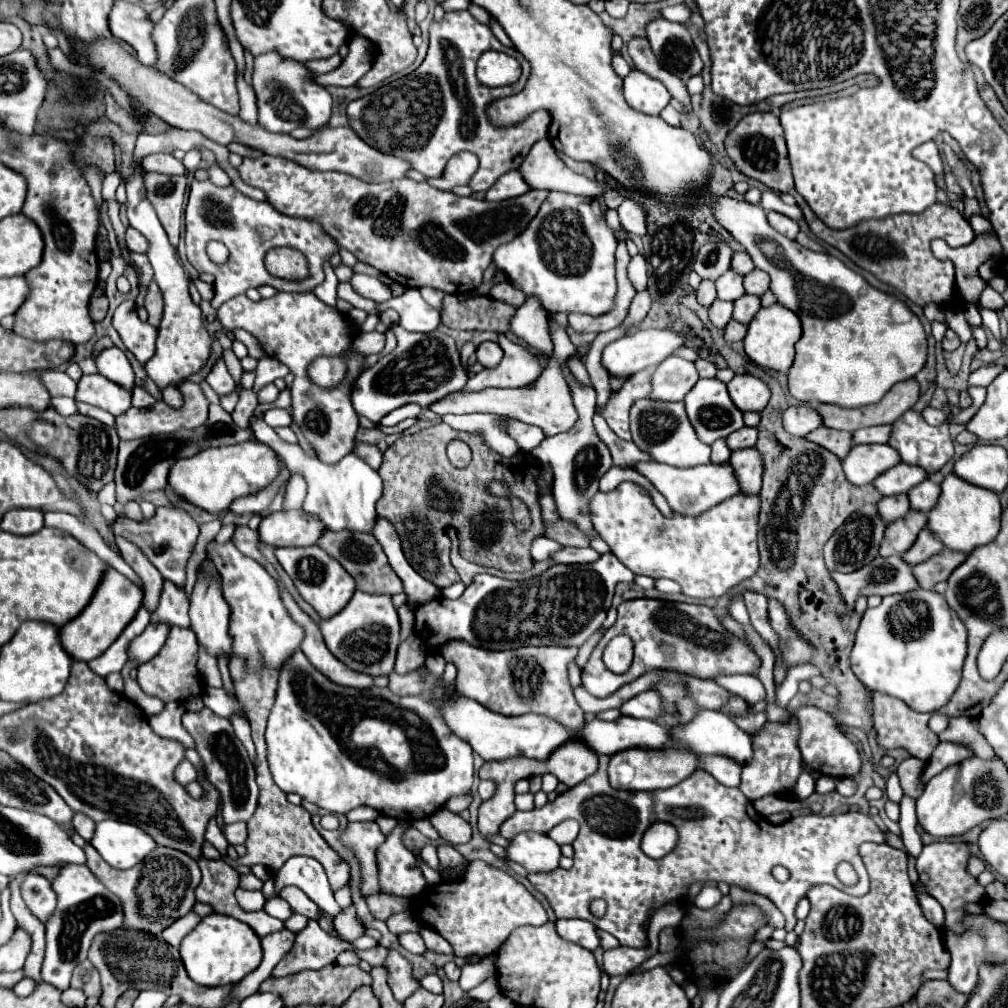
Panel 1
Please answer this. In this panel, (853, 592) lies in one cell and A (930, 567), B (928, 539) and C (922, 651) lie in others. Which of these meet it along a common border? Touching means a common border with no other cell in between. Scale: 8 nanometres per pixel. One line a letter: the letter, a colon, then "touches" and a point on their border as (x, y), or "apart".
A: touches (915, 577)
B: touches (906, 561)
C: touches (900, 593)

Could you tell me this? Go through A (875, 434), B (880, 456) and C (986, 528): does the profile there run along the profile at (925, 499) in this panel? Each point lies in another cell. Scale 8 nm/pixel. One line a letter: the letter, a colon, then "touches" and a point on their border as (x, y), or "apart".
A: apart
B: apart
C: touches (937, 500)

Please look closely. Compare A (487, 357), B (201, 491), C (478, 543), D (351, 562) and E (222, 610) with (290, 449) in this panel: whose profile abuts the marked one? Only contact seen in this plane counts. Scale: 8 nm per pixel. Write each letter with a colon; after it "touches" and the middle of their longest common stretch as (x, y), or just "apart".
A: apart
B: touches (266, 444)
C: touches (381, 492)
D: touches (349, 530)
E: apart

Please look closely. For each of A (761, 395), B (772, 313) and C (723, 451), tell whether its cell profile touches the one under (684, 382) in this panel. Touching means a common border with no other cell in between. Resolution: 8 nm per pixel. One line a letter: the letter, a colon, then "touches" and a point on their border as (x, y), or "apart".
A: apart
B: apart
C: apart

